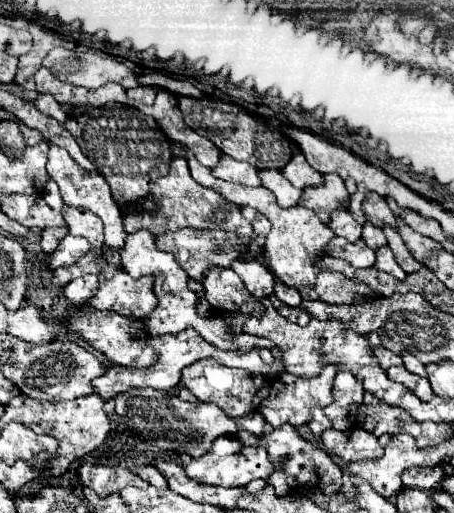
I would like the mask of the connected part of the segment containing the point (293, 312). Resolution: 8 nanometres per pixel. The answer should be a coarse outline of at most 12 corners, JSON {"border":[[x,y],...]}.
{"border":[[275,295],[269,297],[273,307],[289,321],[307,325],[309,315],[301,307],[281,305]]}

